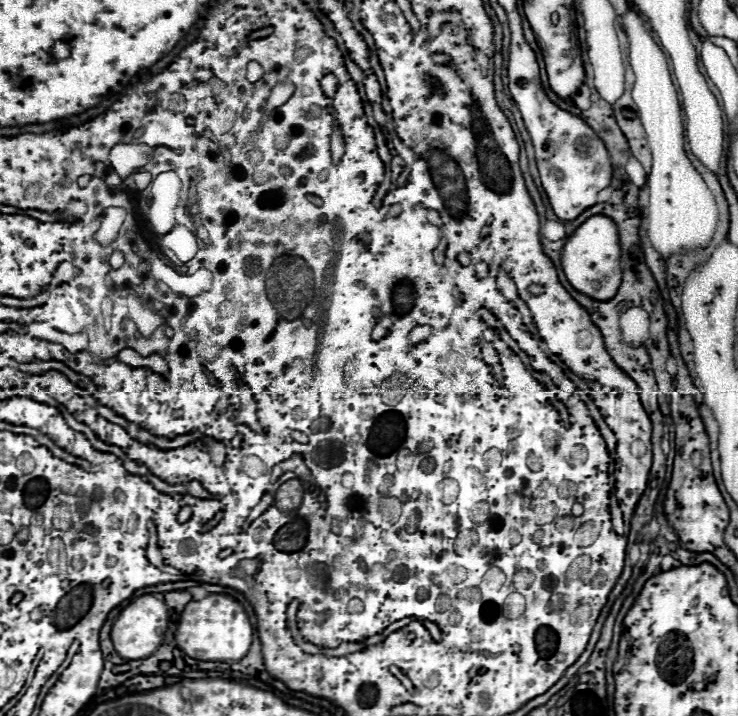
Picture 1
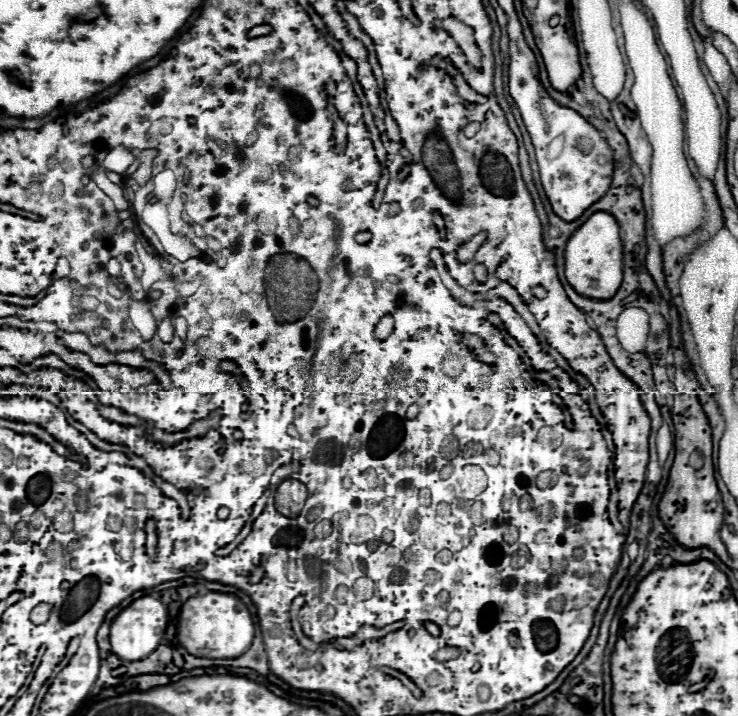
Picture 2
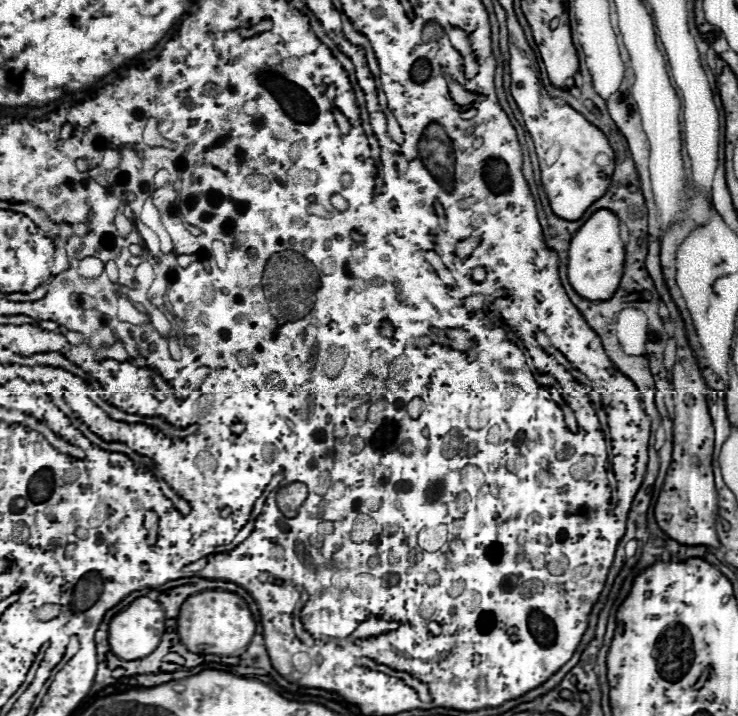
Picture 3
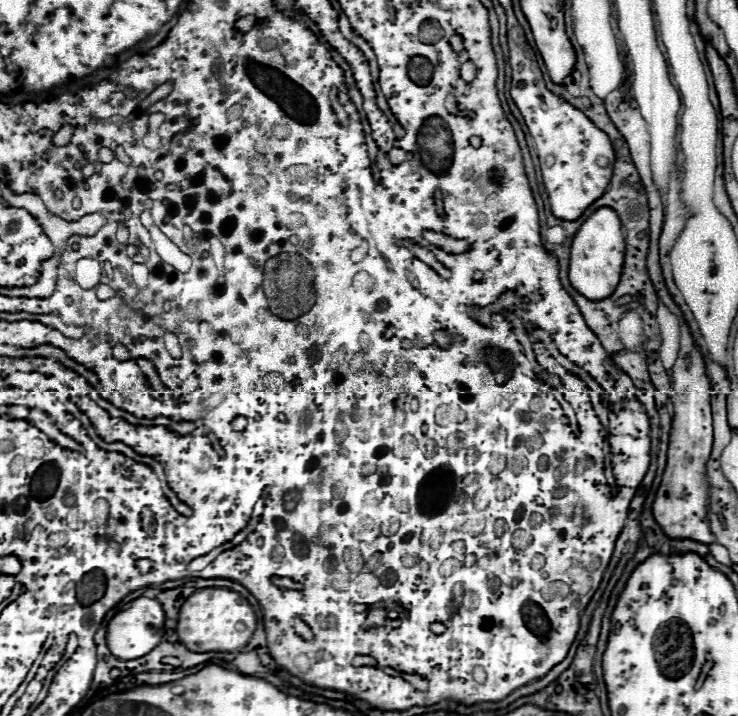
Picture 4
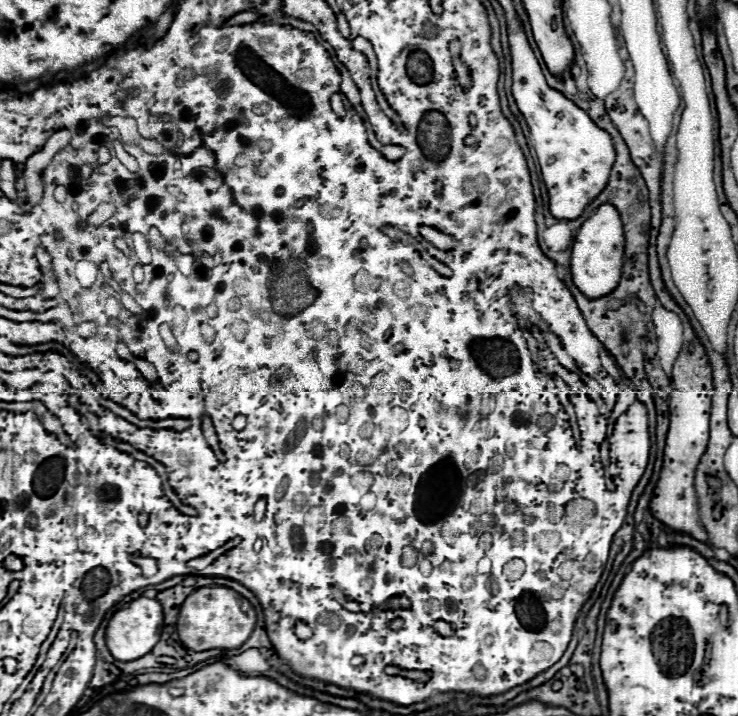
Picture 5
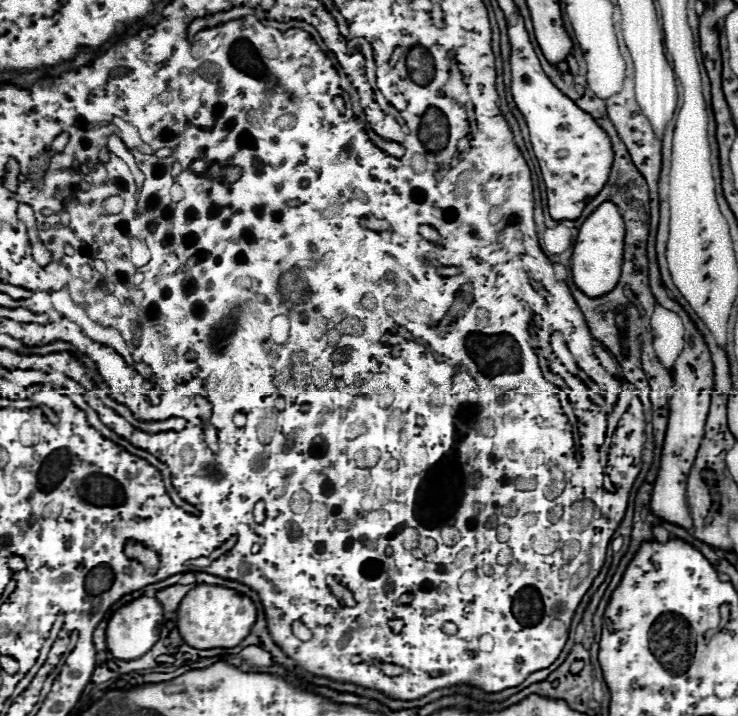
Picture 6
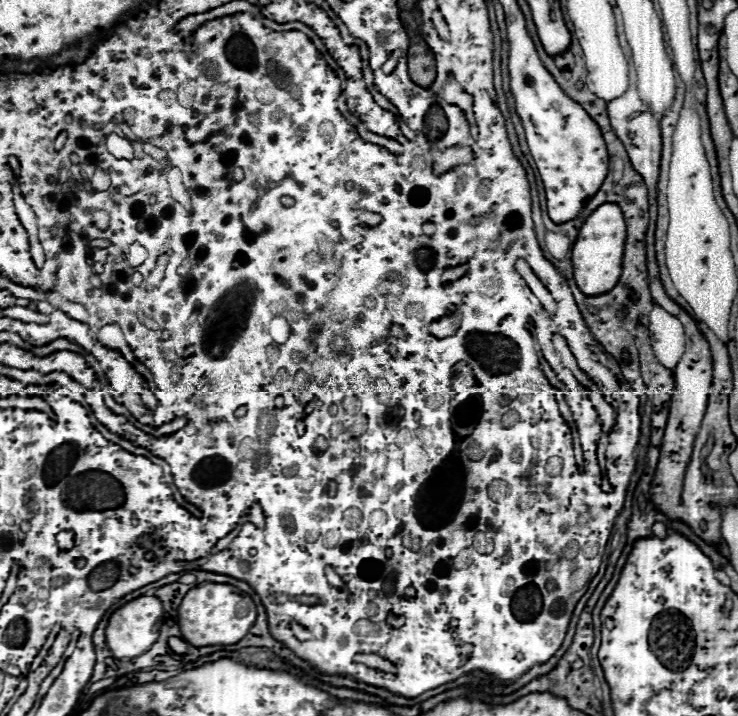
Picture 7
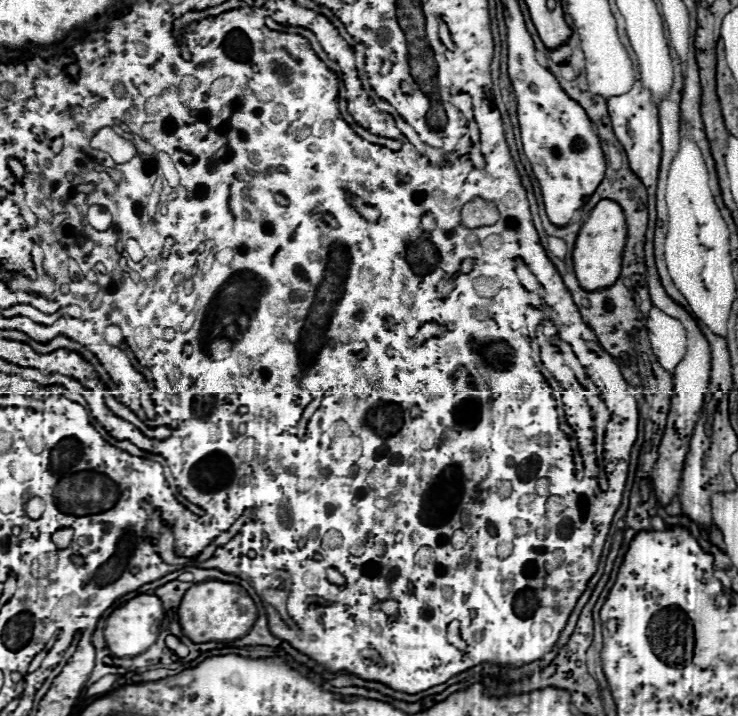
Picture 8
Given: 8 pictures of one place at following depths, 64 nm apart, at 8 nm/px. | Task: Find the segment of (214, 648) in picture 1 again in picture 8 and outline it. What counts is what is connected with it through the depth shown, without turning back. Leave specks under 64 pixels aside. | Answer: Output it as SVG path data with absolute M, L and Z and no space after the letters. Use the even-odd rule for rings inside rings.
M210 580L194 584L182 598L178 606L178 618L184 636L194 644L204 642L232 642L244 636L256 622L256 604L240 584L230 584L222 580Z

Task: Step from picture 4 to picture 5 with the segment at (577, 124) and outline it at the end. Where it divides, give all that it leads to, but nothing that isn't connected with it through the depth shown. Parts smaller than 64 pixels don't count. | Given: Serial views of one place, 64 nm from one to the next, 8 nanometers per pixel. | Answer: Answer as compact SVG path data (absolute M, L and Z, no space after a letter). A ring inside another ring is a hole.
M510 34L510 56L514 74L512 96L518 110L524 114L534 140L542 178L550 196L550 212L558 220L576 220L608 184L610 168L614 164L612 138L602 128L596 128L584 110L576 108L576 104L546 84L524 34Z

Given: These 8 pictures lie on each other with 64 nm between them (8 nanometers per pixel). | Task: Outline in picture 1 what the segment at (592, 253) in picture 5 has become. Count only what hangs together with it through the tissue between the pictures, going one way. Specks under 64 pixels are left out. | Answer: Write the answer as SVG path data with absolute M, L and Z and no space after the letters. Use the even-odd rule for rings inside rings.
M602 214L588 218L580 224L566 240L562 248L562 270L570 284L594 300L610 300L616 296L616 288L620 288L622 268L620 268L620 244L616 224Z

